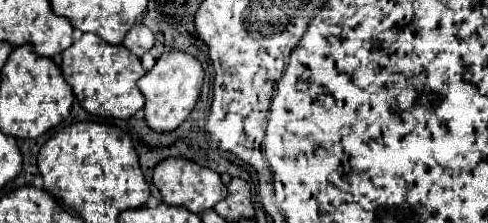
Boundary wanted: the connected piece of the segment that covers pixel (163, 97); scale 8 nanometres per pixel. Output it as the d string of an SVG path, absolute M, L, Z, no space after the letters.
M169 50L165 54L161 54L155 62L155 66L145 72L145 76L139 80L139 90L145 96L145 120L147 124L157 130L157 132L167 132L167 130L175 130L193 110L199 92L201 92L201 84L203 84L205 72L201 62L191 56L189 52L183 50Z

